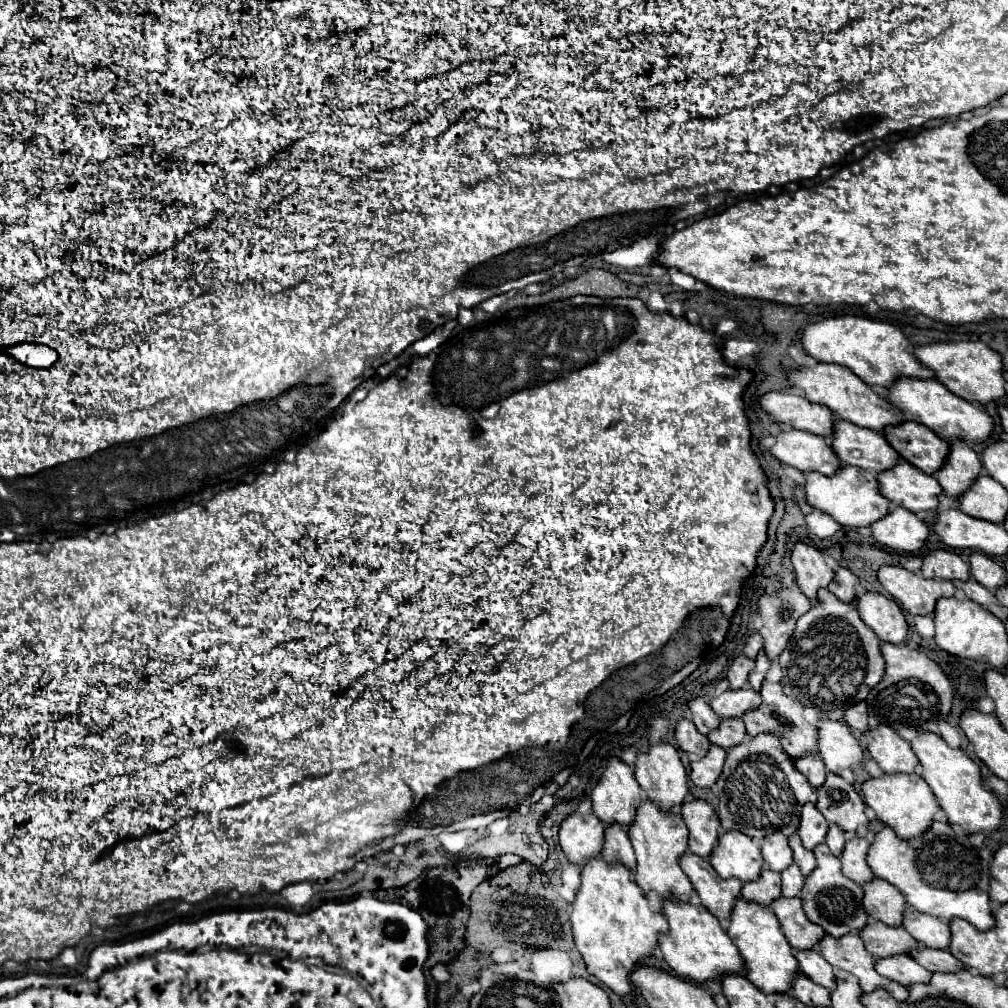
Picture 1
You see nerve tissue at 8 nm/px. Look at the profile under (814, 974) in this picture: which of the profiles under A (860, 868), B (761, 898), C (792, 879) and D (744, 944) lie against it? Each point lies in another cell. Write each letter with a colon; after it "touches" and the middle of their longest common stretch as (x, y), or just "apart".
A: apart
B: apart
C: apart
D: touches (798, 961)

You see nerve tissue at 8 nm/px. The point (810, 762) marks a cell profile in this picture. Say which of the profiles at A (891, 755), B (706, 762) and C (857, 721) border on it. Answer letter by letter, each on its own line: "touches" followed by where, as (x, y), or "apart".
A: apart
B: apart
C: apart

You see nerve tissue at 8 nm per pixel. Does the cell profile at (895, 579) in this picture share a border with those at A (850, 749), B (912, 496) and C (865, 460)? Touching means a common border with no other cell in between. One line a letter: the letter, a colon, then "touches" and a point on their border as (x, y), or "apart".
A: apart
B: apart
C: apart

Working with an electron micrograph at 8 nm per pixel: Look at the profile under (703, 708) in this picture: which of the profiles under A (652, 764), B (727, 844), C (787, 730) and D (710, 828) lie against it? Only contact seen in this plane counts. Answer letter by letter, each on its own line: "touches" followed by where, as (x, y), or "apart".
A: apart
B: apart
C: apart
D: apart

